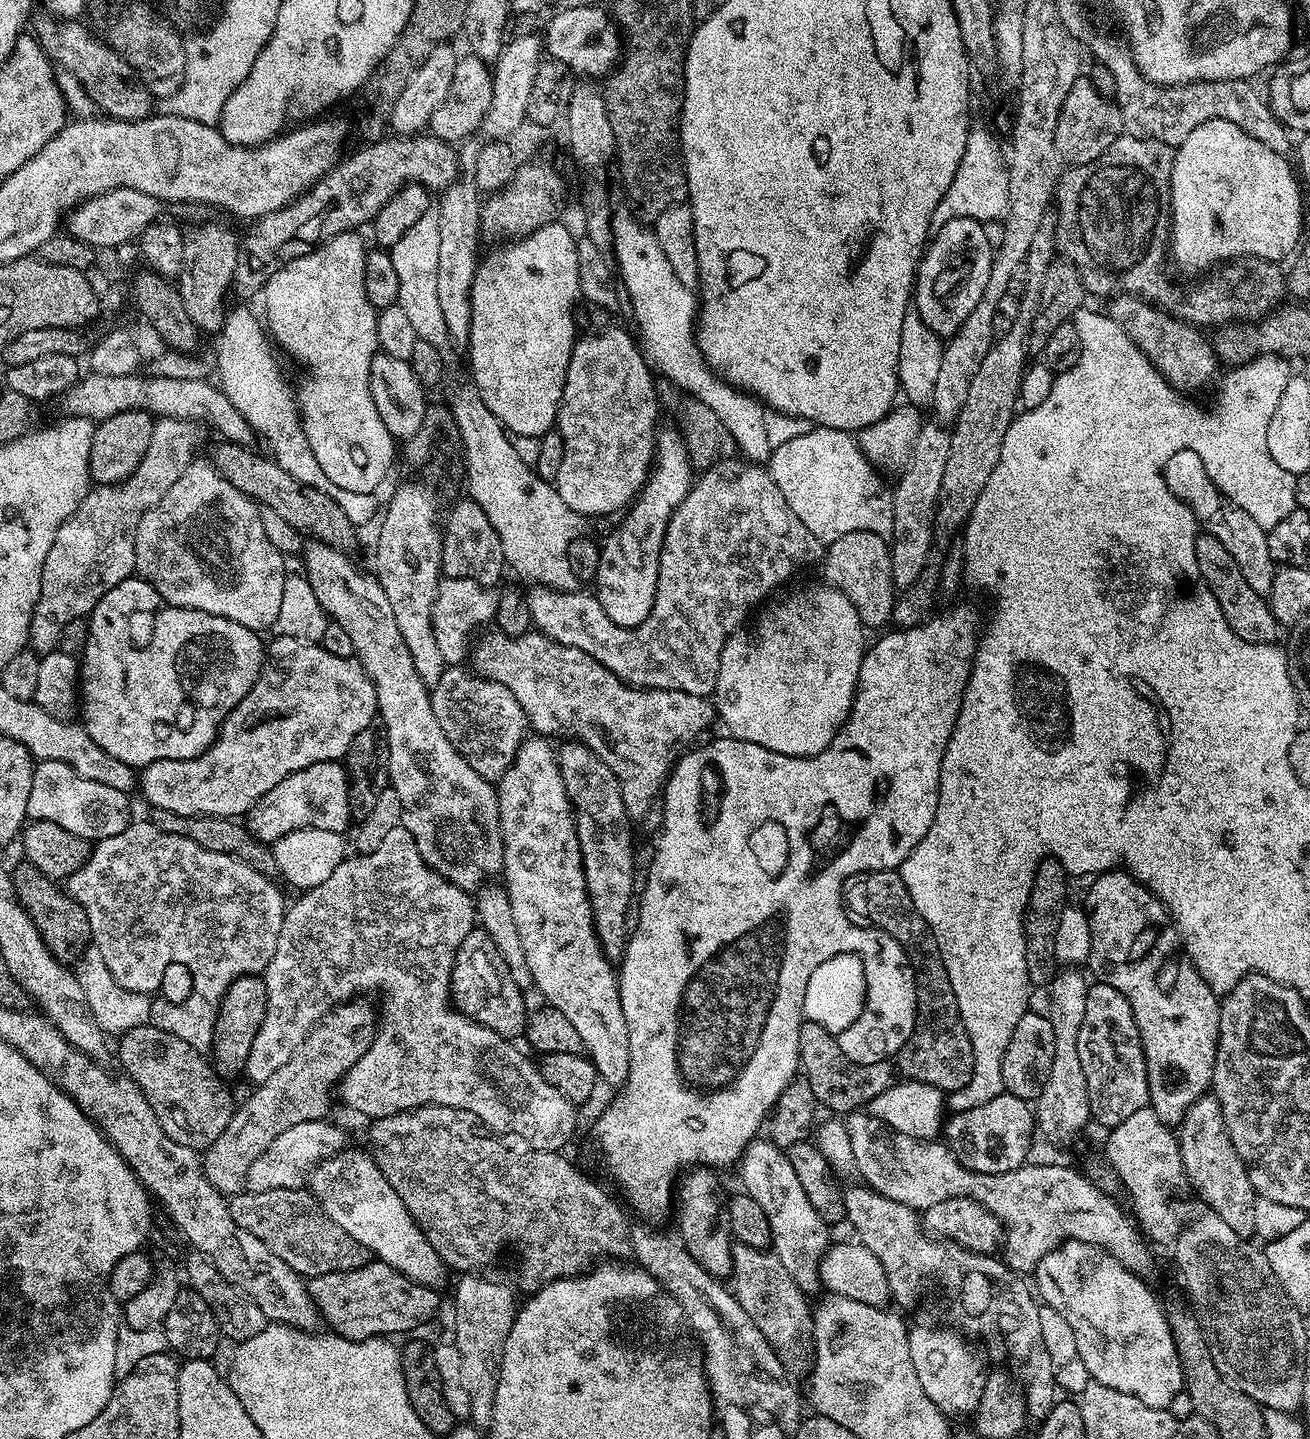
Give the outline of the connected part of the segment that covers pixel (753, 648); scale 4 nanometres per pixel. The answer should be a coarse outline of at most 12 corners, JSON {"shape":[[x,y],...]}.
{"shape":[[823,582],[720,655],[729,737],[787,756],[830,746],[866,629]]}

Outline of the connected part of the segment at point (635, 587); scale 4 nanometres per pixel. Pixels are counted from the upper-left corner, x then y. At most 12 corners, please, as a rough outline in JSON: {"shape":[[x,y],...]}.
{"shape":[[675,427],[624,521],[600,544],[594,595],[610,622],[650,614],[672,512],[694,465]]}

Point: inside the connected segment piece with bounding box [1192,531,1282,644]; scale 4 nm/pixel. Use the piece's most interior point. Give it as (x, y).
(1250, 616)

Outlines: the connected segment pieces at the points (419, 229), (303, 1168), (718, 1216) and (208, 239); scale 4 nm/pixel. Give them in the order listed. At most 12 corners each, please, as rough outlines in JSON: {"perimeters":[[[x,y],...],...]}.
{"perimeters":[[[438,214],[390,250],[417,340],[449,347],[438,303]],[[327,1119],[278,1134],[250,1166],[247,1191],[304,1188],[349,1147]],[[693,1166],[674,1189],[678,1235],[717,1278],[734,1237],[717,1169]],[[218,224],[184,232],[178,289],[201,333],[219,333],[238,262]]]}

